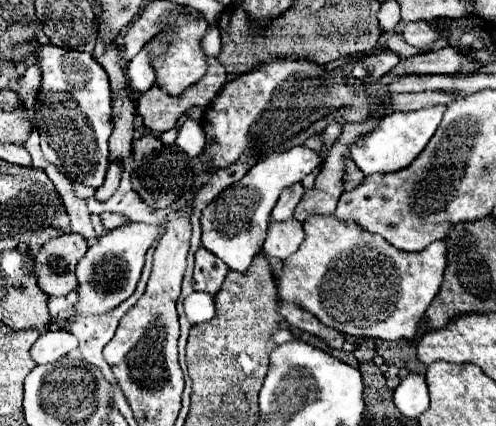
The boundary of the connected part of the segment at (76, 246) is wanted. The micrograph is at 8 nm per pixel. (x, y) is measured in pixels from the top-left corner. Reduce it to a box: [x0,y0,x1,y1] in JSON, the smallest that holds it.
[33,232,87,296]

